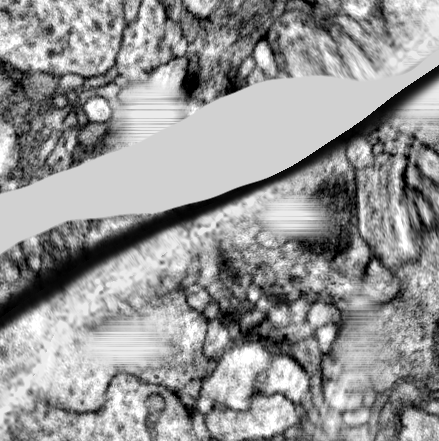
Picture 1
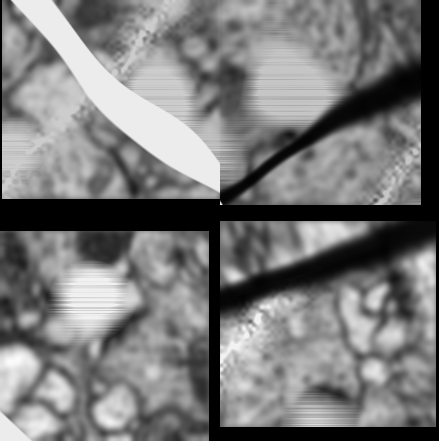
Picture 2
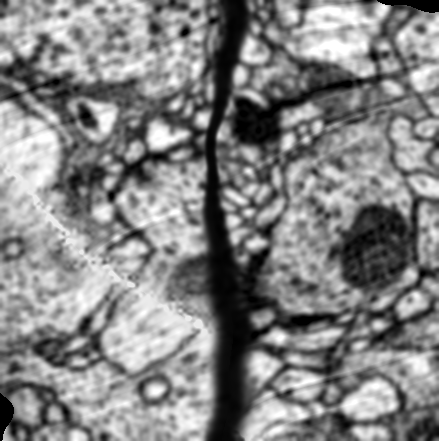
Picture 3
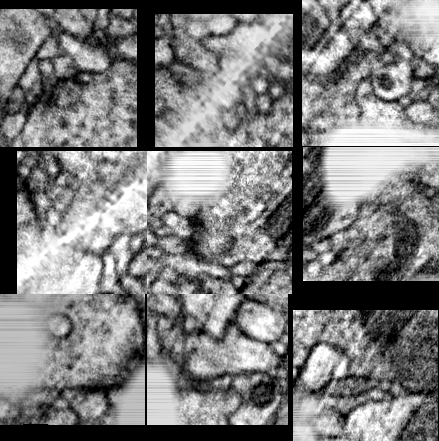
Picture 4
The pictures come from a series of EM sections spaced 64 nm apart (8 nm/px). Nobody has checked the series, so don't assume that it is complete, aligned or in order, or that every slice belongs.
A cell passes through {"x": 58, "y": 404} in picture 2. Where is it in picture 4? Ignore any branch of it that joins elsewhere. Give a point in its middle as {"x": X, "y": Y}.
{"x": 262, "y": 321}

